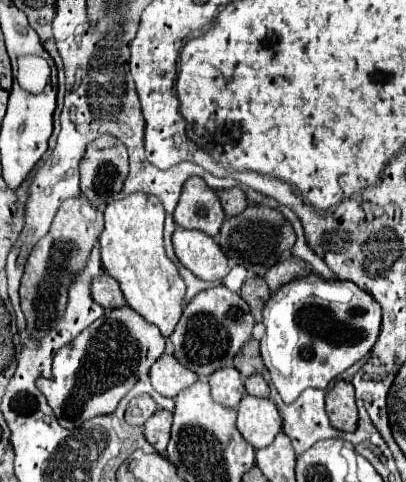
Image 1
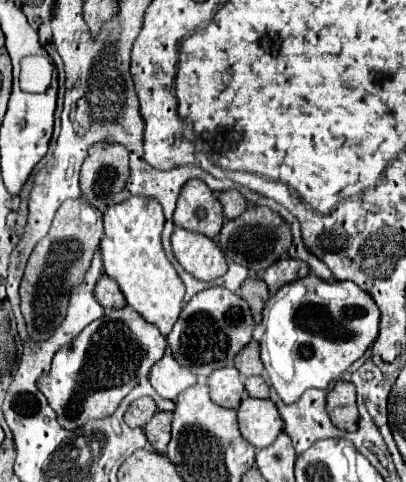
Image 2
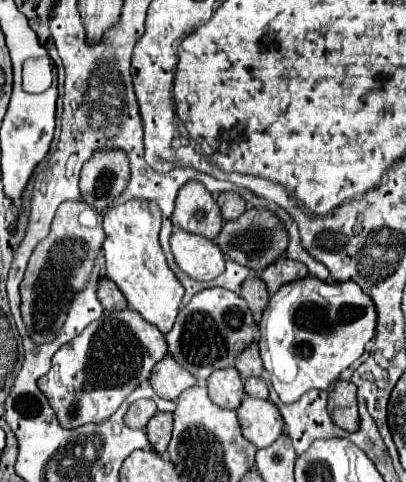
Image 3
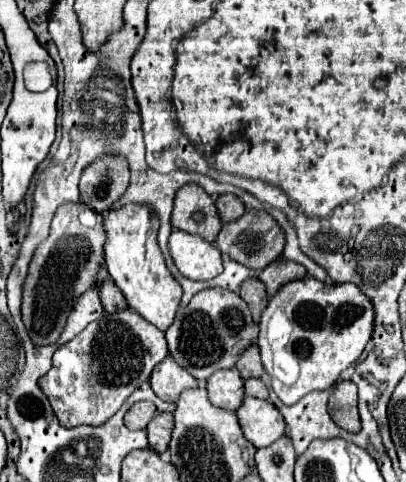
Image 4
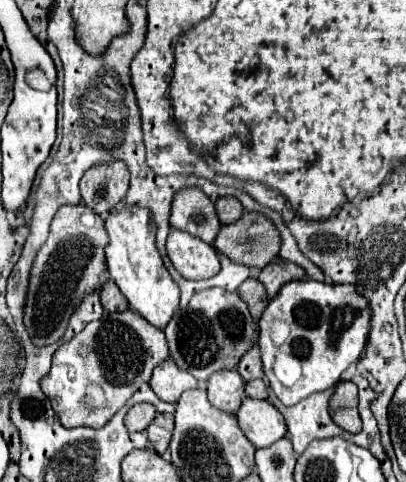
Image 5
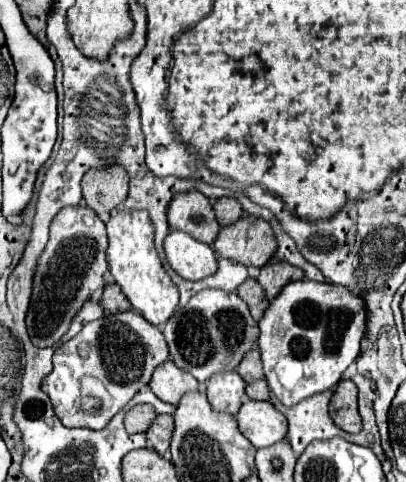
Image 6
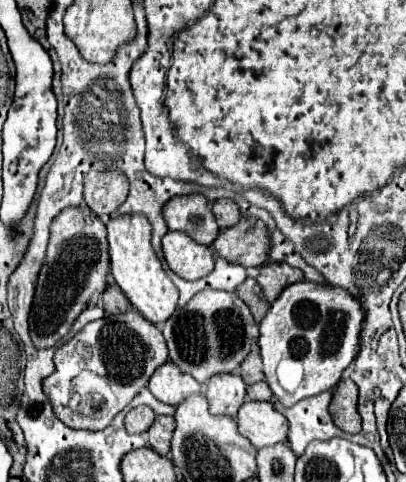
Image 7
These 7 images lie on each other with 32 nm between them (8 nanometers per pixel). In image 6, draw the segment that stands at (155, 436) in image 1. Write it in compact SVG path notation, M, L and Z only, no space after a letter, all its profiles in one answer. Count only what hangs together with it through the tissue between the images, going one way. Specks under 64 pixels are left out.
M158 414L152 426L146 430L148 446L154 448L158 454L164 454L170 446L170 438L174 432L174 416L172 414Z

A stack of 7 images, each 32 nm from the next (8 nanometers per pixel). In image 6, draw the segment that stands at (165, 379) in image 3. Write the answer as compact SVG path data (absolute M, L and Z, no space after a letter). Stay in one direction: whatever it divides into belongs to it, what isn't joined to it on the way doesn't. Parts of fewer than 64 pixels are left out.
M166 360L164 364L160 364L154 370L154 376L150 380L150 388L162 402L178 404L180 396L184 396L184 392L198 390L200 384L194 376L180 370L172 360Z

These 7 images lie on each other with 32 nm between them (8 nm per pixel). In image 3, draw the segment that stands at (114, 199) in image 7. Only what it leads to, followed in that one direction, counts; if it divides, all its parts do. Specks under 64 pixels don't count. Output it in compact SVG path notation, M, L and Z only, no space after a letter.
M102 148L82 166L80 192L96 210L106 212L112 200L124 192L130 180L128 156L122 148Z

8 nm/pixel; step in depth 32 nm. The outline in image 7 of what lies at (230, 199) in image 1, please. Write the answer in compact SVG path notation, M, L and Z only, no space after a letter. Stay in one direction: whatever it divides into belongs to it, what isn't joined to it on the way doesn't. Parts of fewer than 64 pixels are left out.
M226 198L216 200L212 206L212 212L214 212L220 228L228 228L240 220L240 208L234 200L226 200Z

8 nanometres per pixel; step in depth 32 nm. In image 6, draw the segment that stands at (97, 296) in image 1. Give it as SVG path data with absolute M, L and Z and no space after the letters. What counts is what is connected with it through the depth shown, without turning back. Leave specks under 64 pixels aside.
M106 284L106 286L104 286L102 306L104 306L104 310L110 312L110 314L130 310L128 300L124 300L124 294L120 292L120 288L116 288L116 284Z

